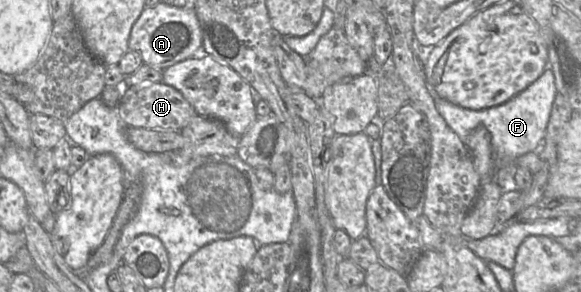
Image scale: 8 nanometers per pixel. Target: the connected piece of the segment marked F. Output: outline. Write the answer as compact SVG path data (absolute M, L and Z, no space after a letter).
M550 67L522 92L507 102L482 110L472 110L455 105L434 94L435 107L446 124L466 143L470 132L479 125L484 126L491 136L491 146L496 167L490 179L502 189L515 189L514 161L529 152L540 150L545 138L552 106L557 94L555 77Z

